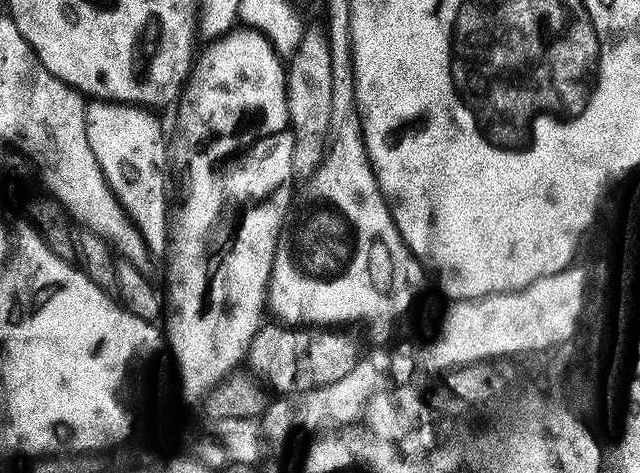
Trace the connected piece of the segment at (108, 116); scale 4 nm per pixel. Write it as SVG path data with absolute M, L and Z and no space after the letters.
M94 101L87 106L88 145L92 145L92 153L96 153L96 161L100 161L100 169L104 169L104 177L110 183L114 194L122 200L138 232L146 238L146 246L155 256L165 256L172 234L172 195L168 190L168 168L172 163L172 155L168 150L168 135L162 132L162 123L153 110L144 107L132 107L120 103L103 103Z

